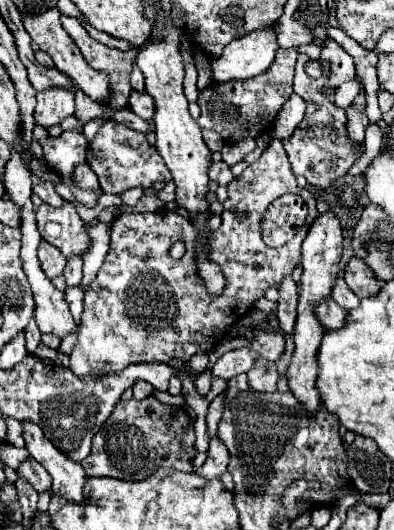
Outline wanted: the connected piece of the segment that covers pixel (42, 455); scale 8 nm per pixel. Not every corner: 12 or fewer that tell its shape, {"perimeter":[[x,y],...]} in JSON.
{"perimeter":[[21,421],[29,455],[53,493],[83,501],[83,467],[55,449],[37,423]]}

